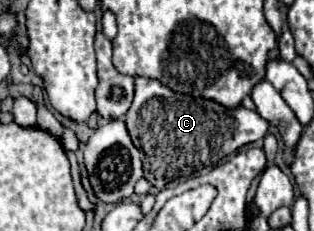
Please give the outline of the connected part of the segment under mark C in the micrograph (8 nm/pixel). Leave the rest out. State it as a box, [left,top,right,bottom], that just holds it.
[125,76,269,190]

